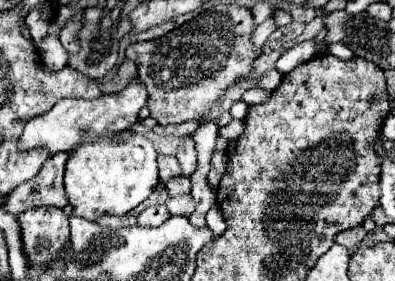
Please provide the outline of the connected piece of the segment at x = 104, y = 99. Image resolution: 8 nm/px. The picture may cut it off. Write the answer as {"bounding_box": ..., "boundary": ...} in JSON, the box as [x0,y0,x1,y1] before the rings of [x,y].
{"bounding_box":[19,76,147,154],"boundary":[[[135,76],[131,84],[113,96],[101,96],[97,100],[59,100],[47,114],[41,114],[25,124],[25,130],[19,138],[19,150],[27,152],[33,148],[45,148],[49,154],[69,152],[83,142],[83,134],[91,138],[115,136],[123,130],[129,130],[139,120],[139,110],[147,104],[147,90]]]}

